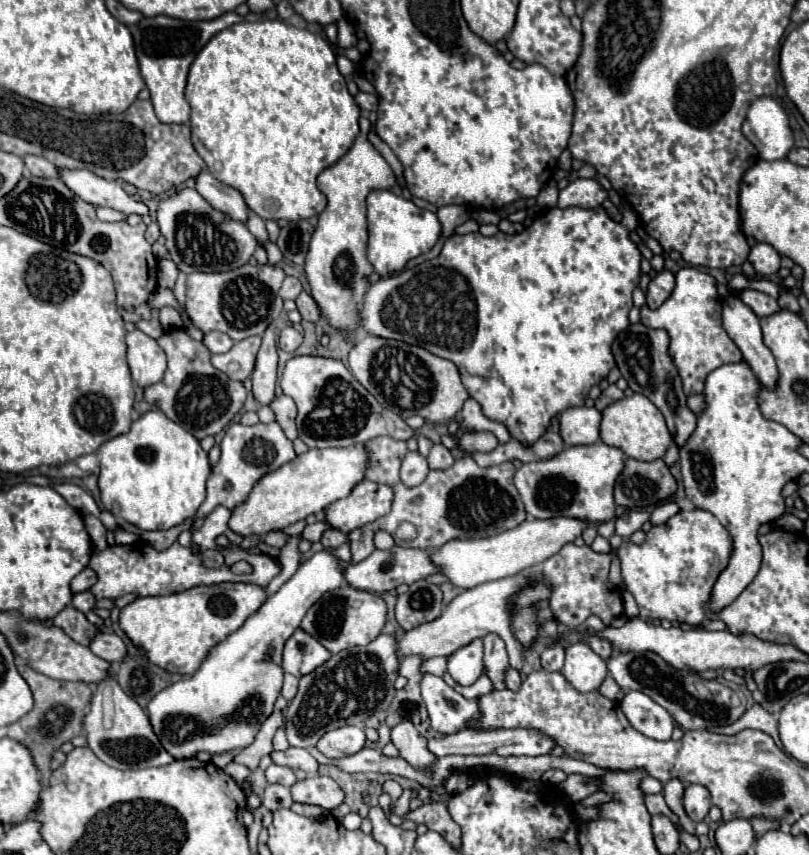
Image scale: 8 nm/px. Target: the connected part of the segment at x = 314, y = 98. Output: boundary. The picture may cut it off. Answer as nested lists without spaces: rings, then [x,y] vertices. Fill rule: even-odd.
[[[282,19],[232,25],[216,33],[196,55],[188,73],[186,99],[192,107],[194,149],[220,183],[242,193],[256,215],[274,221],[298,221],[316,217],[326,209],[326,197],[316,189],[316,177],[338,161],[358,137],[360,107],[348,93],[346,81],[336,67],[336,55],[322,35],[296,29]]]

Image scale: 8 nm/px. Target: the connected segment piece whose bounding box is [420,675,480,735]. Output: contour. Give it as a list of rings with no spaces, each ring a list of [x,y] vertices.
[[[424,675],[420,681],[422,699],[426,701],[430,723],[436,731],[450,735],[466,727],[466,721],[480,717],[478,699],[466,701],[460,693],[436,675]]]

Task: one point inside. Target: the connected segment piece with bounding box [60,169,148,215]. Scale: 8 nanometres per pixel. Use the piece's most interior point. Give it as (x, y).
(93, 189)

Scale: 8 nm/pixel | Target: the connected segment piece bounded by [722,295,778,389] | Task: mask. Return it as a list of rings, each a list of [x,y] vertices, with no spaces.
[[[734,295],[732,305],[728,301],[730,297],[722,299],[722,323],[726,333],[738,345],[738,349],[744,355],[744,361],[750,365],[750,369],[762,381],[762,385],[774,389],[778,369],[772,351],[762,341],[758,317],[748,305],[744,305],[740,297]]]

